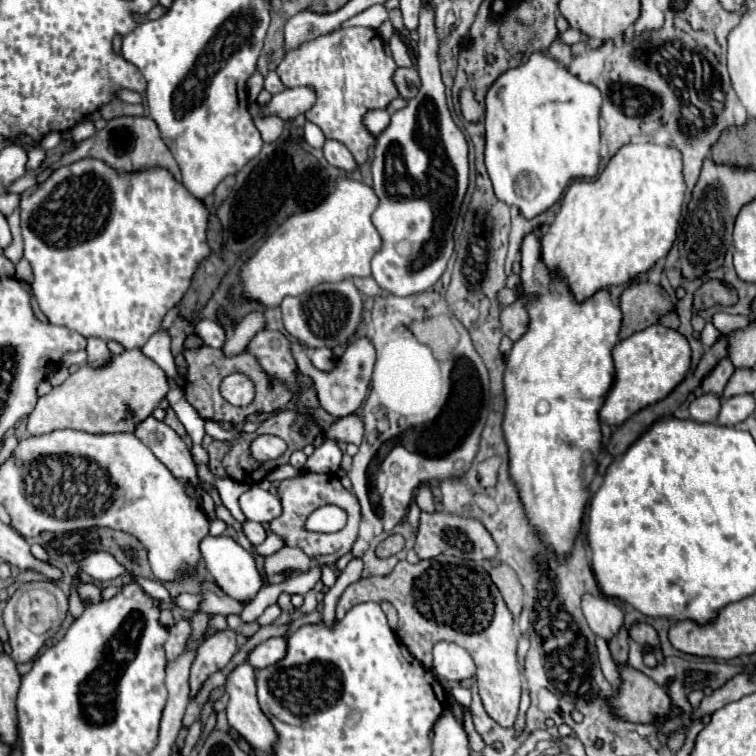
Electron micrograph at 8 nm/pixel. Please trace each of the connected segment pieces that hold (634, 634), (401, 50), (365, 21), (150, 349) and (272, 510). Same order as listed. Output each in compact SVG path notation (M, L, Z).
M636 622L636 624L632 624L632 628L628 630L628 634L630 634L630 638L632 638L634 642L646 644L646 646L650 646L652 650L658 648L658 634L656 634L656 630L654 630L650 624L646 624L646 622Z
M398 34L392 36L392 40L390 40L390 50L392 50L392 58L394 58L394 62L396 62L398 66L406 66L406 68L414 66L414 64L412 64L412 58L410 58L410 52L408 52L408 46L400 40Z
M374 4L368 10L356 14L350 24L352 26L368 26L368 28L378 28L384 20L388 20L388 12L382 4Z
M158 328L150 336L150 340L142 346L142 352L148 358L152 358L168 374L168 378L178 378L178 372L176 372L176 366L174 366L174 356L170 352L170 336L168 336L168 330Z
M250 486L240 496L240 508L252 522L272 522L282 514L282 504L276 494L262 490L260 486Z

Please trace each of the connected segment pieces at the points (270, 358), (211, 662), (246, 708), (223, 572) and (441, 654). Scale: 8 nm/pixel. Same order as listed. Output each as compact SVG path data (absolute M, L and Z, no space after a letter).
M262 330L254 336L254 340L246 348L260 360L268 376L276 376L278 380L290 384L292 388L296 386L294 384L296 362L290 354L290 342L282 332Z
M226 628L224 632L220 630L214 636L206 638L206 642L200 646L200 650L196 654L196 662L192 664L192 670L190 670L192 696L200 690L204 680L210 674L218 672L220 668L224 668L236 652L238 652L236 632L232 628Z
M248 662L238 664L226 678L224 684L228 692L226 718L228 724L248 740L250 746L272 752L272 742L276 742L276 732L256 702L256 682L254 668Z
M206 536L202 542L200 542L200 554L206 562L206 568L210 570L210 574L214 576L216 584L232 598L240 600L240 602L250 602L256 592L262 588L262 578L260 578L260 572L256 570L256 564L254 564L254 558L248 550L244 550L234 538L230 536Z
M438 642L434 646L434 664L430 668L438 682L450 680L460 682L464 678L474 676L474 660L472 656L452 642Z

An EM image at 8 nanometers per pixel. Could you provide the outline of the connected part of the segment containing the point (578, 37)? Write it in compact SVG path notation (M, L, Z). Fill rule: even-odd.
M568 28L566 32L562 32L560 38L564 42L568 42L568 44L576 44L576 42L586 42L588 40L588 36L582 30L576 30L576 28Z

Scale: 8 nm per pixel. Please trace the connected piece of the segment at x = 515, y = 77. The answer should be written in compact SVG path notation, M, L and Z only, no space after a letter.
M532 52L528 62L502 72L486 94L486 150L484 164L500 200L516 206L526 218L534 218L556 204L570 180L586 176L594 178L600 164L600 104L602 96L594 84L582 82L578 76L554 60L546 52Z

